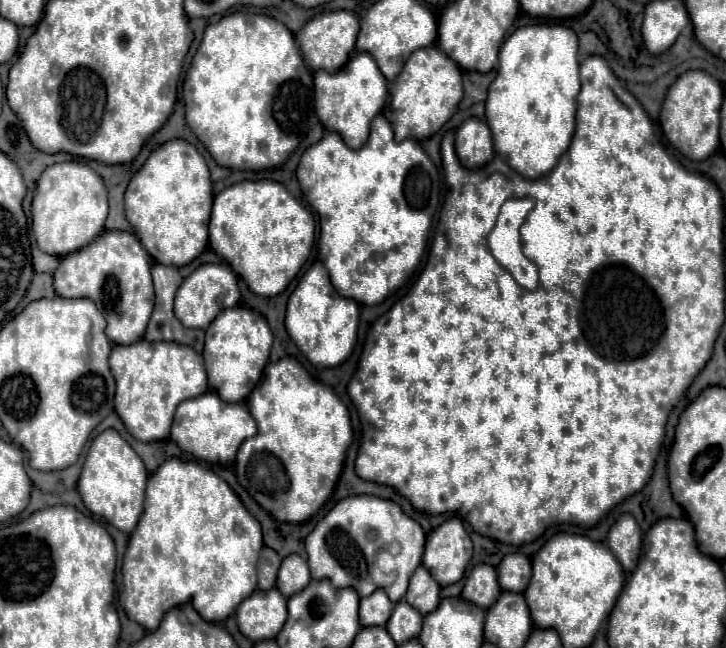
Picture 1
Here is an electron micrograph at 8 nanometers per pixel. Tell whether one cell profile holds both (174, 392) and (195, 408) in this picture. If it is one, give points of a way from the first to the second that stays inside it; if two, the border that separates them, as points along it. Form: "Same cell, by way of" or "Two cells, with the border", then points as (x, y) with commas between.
Two cells, with the border (170, 439), (177, 406), (182, 401), (201, 396), (201, 394), (205, 394), (209, 390)

